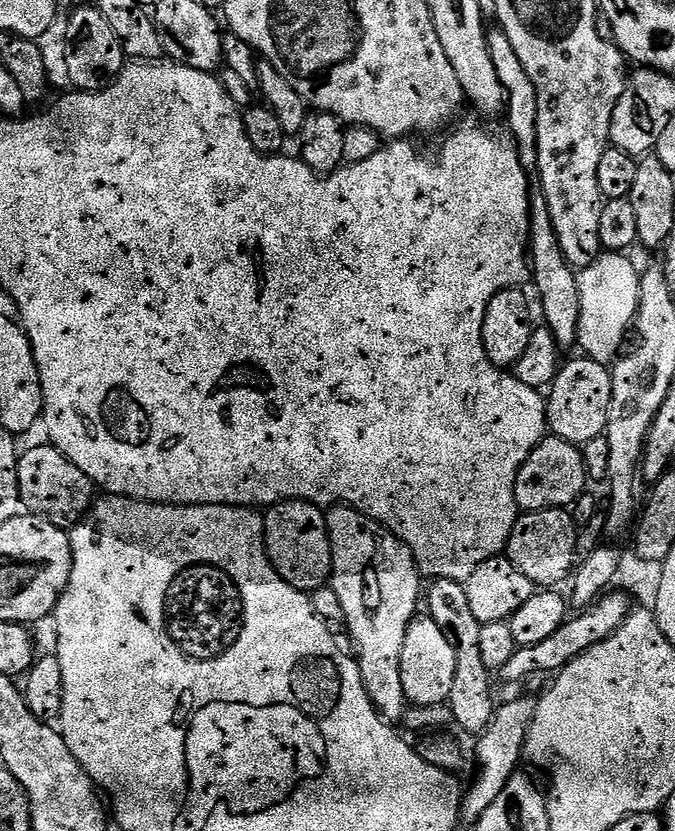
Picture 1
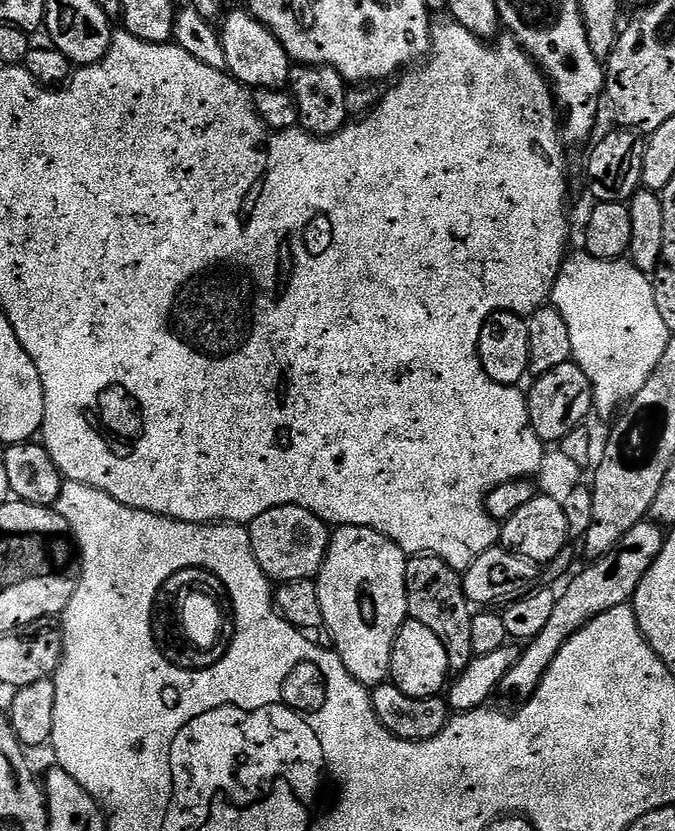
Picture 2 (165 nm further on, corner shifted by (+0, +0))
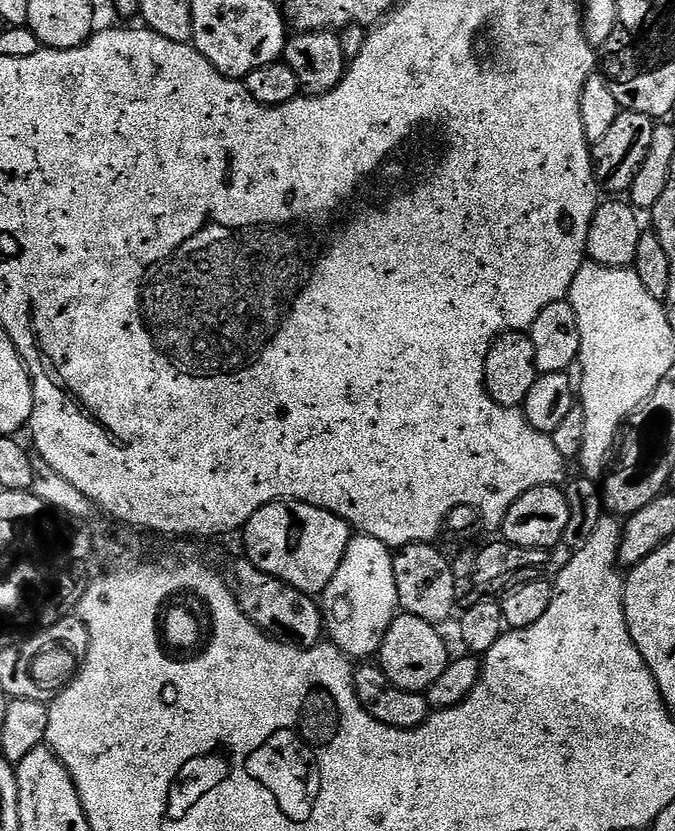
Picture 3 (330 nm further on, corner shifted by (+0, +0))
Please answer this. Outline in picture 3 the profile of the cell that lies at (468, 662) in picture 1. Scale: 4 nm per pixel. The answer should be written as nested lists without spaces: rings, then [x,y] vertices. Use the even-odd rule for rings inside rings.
[[[435,543],[426,544],[408,544],[405,548],[395,549],[392,561],[394,562],[394,582],[398,586],[398,602],[400,608],[407,615],[422,618],[428,624],[437,626],[443,625],[443,620],[448,620],[457,611],[456,608],[456,587],[458,581],[454,570],[452,569],[452,560],[444,557],[442,553],[436,549]]]

